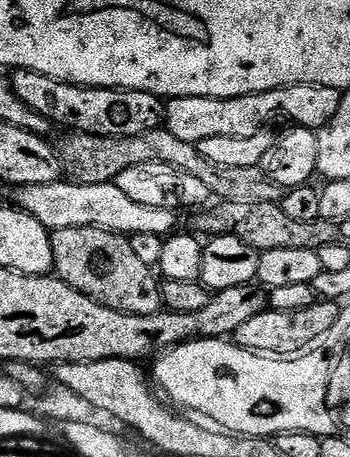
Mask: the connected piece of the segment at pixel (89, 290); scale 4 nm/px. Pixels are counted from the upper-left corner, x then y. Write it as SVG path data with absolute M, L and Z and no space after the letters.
M79 227L51 232L54 271L63 283L75 285L78 293L123 315L159 315L161 280L130 249L130 238L97 227Z

